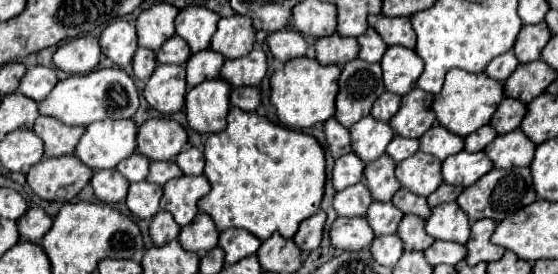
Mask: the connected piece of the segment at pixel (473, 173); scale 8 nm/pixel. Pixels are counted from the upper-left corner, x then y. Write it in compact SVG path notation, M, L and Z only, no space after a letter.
M460 151L442 161L442 177L444 177L444 183L448 185L470 187L490 169L492 169L490 159L482 151L480 153Z

